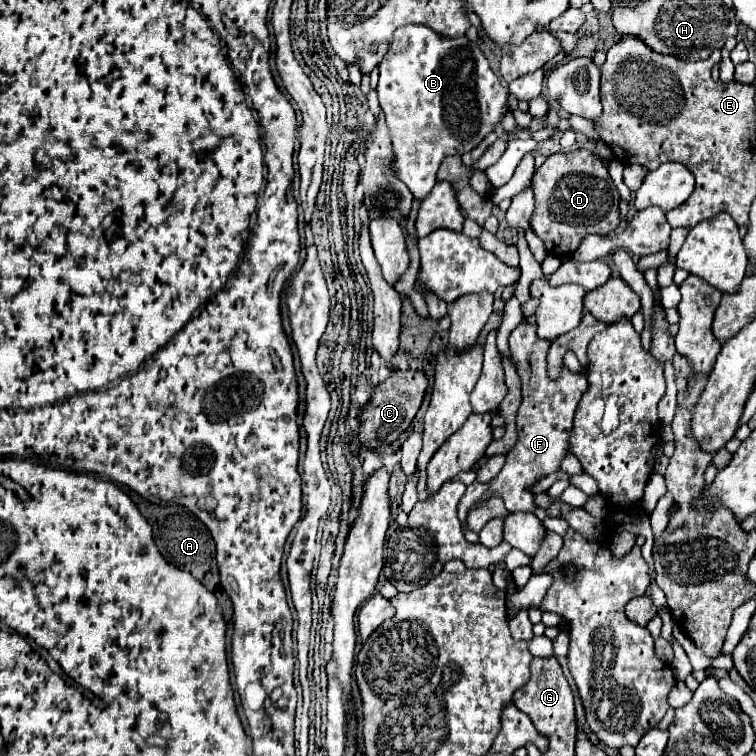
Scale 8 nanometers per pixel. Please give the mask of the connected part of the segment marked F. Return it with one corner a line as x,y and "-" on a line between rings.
520,322
512,334
510,334
510,352
514,362
518,364
518,376
522,380
522,404
516,414
516,428
518,428
518,442
516,446
506,454
504,468
500,474
488,482
480,484
474,482
466,488
460,504
458,504
458,518
462,528
468,528
467,514
470,504
474,504
486,490
496,492
508,512
532,512
534,510
534,496
532,492
526,490
526,486
534,486
536,478
548,476
558,472
562,458
566,456
566,438
570,436
572,422
574,422
574,412
578,408
578,402
586,390
586,378
582,372
574,374
566,368
562,368
562,374
558,380
550,380
546,374
546,352
548,352
550,342
540,340
536,336
536,326
532,322

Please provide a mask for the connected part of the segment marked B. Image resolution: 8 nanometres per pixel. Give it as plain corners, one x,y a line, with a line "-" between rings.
410,24
396,30
390,50
378,68
380,82
376,92
386,116
394,152
394,162
390,168
394,176
402,180
418,200
422,200
436,184
438,166
446,156
474,150
494,130
494,126
502,118
508,90
500,84
486,56
474,42
470,42
466,36
452,40
442,38
440,34
420,24

